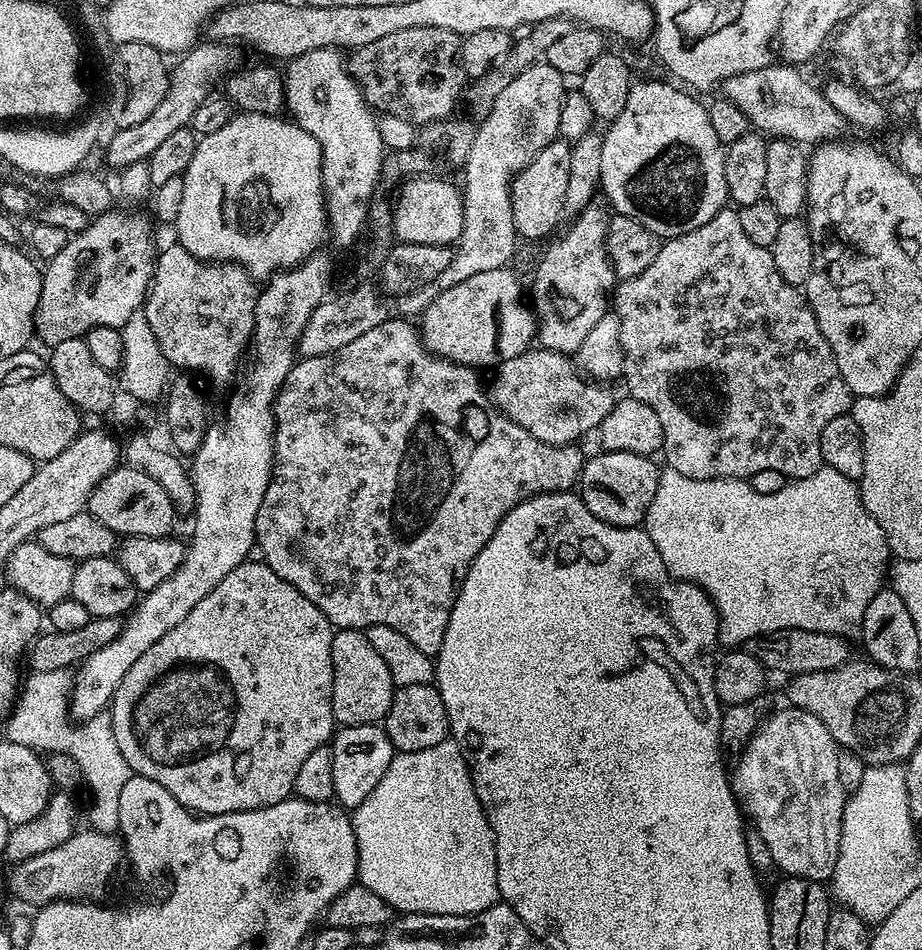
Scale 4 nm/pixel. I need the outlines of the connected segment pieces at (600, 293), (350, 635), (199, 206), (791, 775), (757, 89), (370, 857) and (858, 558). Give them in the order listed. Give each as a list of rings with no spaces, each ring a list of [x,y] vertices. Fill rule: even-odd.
[[[593,202],[588,205],[582,211],[575,213],[572,225],[564,232],[564,237],[561,240],[556,241],[550,245],[544,252],[544,257],[540,260],[540,265],[536,268],[536,277],[532,280],[532,292],[530,288],[530,304],[534,309],[534,315],[536,318],[536,327],[538,329],[538,344],[539,347],[549,348],[551,352],[562,352],[565,354],[574,354],[582,346],[582,342],[586,339],[586,334],[590,334],[590,330],[602,319],[603,316],[609,315],[610,312],[610,293],[615,289],[618,283],[618,277],[616,271],[612,269],[612,263],[608,257],[608,251],[606,250],[606,230],[608,229],[608,221],[610,219],[610,212],[603,203]]]
[[[355,628],[337,631],[332,638],[332,718],[337,725],[380,724],[390,710],[390,702],[394,685],[390,678],[390,670],[386,670],[386,662],[382,662],[382,654],[370,646],[367,635]]]
[[[240,112],[222,130],[197,139],[194,158],[190,158],[190,166],[183,175],[182,206],[174,223],[175,239],[194,258],[238,264],[254,278],[267,278],[285,268],[296,267],[319,249],[316,247],[320,236],[316,232],[327,233],[330,228],[320,144],[299,124],[288,118],[280,119],[279,115]]]
[[[791,706],[775,712],[743,745],[744,753],[730,772],[732,793],[743,815],[756,823],[754,831],[766,838],[776,868],[784,876],[828,882],[838,862],[846,803],[838,778],[838,745],[814,714]]]
[[[773,62],[766,65],[762,70],[752,70],[746,74],[734,74],[730,79],[723,81],[723,99],[729,100],[745,115],[749,125],[757,133],[767,134],[772,138],[783,138],[793,141],[801,146],[819,146],[825,142],[832,142],[837,139],[840,131],[846,128],[842,114],[826,102],[823,91],[819,87],[815,88],[806,77],[803,76],[799,67],[783,62]]]
[[[449,738],[438,742],[438,746],[430,746],[430,750],[414,750],[413,752],[396,752],[392,757],[386,774],[382,774],[382,782],[366,798],[363,806],[351,813],[352,823],[356,830],[356,845],[362,850],[362,863],[358,873],[359,879],[374,894],[386,898],[386,902],[400,914],[423,914],[426,916],[472,916],[487,908],[492,908],[500,900],[498,890],[498,874],[496,873],[496,836],[492,833],[490,822],[486,818],[484,808],[476,793],[472,781],[472,770],[463,748],[455,740]]]
[[[822,466],[806,478],[785,483],[784,488],[778,490],[778,494],[758,494],[748,480],[695,480],[686,478],[686,474],[678,474],[678,470],[665,467],[661,471],[658,490],[654,490],[654,502],[650,502],[650,510],[642,527],[648,533],[650,542],[658,546],[658,554],[662,554],[662,562],[671,576],[676,580],[698,585],[712,600],[717,614],[720,615],[719,643],[725,649],[732,650],[737,646],[747,645],[749,640],[765,636],[774,630],[791,628],[848,638],[851,637],[851,632],[859,633],[866,606],[870,606],[870,598],[874,598],[874,594],[878,594],[881,588],[885,587],[886,577],[890,572],[888,539],[879,522],[866,510],[865,497],[860,496],[860,491],[862,488],[857,481],[846,478],[846,474],[838,474],[838,470],[827,466]]]

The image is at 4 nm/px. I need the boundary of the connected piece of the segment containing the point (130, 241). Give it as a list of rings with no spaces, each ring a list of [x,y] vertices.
[[[111,210],[96,216],[89,221],[88,226],[80,233],[75,233],[68,241],[68,245],[62,250],[62,254],[55,256],[50,262],[52,272],[45,271],[42,276],[42,287],[40,289],[40,305],[36,308],[36,326],[35,335],[45,340],[48,346],[57,344],[58,342],[66,342],[66,338],[74,338],[80,336],[80,324],[76,320],[89,320],[91,327],[114,327],[122,329],[124,324],[130,322],[133,315],[141,311],[144,297],[147,293],[148,286],[152,282],[152,269],[154,267],[154,248],[152,252],[152,228],[140,216],[135,216],[132,212],[117,212]]]

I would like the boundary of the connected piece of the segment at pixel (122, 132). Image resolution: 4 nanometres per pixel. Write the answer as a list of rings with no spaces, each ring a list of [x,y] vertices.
[[[213,40],[197,43],[179,60],[178,66],[171,71],[169,84],[162,103],[150,114],[148,119],[135,126],[119,128],[115,136],[106,143],[106,160],[114,168],[124,168],[140,161],[144,162],[158,150],[162,143],[178,129],[187,127],[194,116],[194,110],[209,99],[212,88],[223,81],[229,74],[241,67],[239,47],[228,42]]]

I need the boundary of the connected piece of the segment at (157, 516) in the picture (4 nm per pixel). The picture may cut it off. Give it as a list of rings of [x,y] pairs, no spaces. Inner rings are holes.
[[[117,466],[94,486],[94,490],[89,496],[86,510],[94,518],[98,518],[98,522],[102,522],[102,526],[110,526],[110,530],[114,530],[117,537],[120,538],[129,536],[145,536],[146,538],[172,536],[174,532],[172,523],[175,522],[176,515],[178,515],[172,499],[168,497],[166,490],[162,490],[160,483],[154,478],[150,478],[150,474],[146,474],[143,468],[137,466],[127,467]]]

